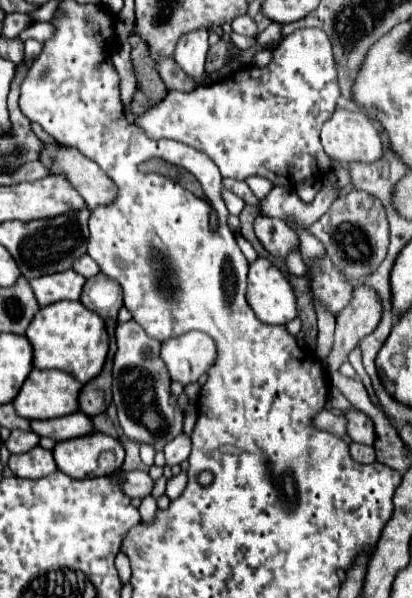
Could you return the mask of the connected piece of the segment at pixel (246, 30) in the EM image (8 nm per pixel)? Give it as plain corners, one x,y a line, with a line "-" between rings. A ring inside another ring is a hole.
240,16
236,20
232,20
232,30
236,34
244,34
244,36
256,36
256,24
250,16

